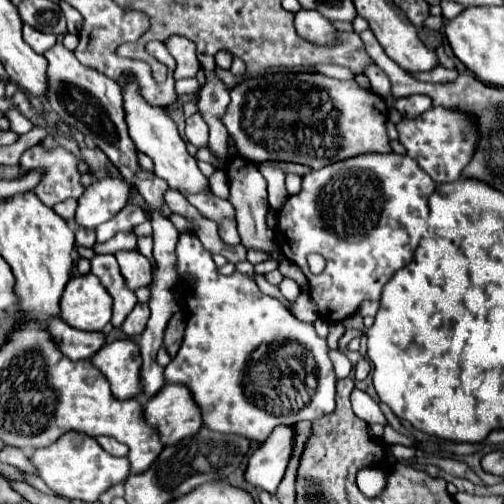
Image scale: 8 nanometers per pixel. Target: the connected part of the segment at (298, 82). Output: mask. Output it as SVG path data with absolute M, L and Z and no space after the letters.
M273 72L235 84L231 102L221 120L229 130L237 152L245 158L253 162L295 162L319 170L357 154L393 152L385 128L387 114L389 108L385 100L373 90L361 88L355 80L335 80L319 72Z

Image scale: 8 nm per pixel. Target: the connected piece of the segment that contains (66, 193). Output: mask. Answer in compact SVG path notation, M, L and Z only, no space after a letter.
M43 146L31 148L19 162L21 170L29 174L31 170L43 170L41 182L31 190L45 206L53 206L67 198L79 198L83 186L79 184L77 158L62 147L45 150Z

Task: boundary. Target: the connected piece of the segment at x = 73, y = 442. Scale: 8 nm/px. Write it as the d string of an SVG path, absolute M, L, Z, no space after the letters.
M67 432L55 444L35 450L31 462L39 468L39 476L47 482L49 488L53 488L55 492L67 498L81 500L81 502L97 502L97 498L107 488L115 484L123 484L125 478L131 474L129 462L125 462L125 458L107 454L97 444L95 438L77 432Z

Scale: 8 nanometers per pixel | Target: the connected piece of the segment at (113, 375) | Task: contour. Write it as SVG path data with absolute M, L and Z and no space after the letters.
M117 340L105 344L91 360L107 376L111 392L117 400L127 400L143 394L141 354L139 344L133 340Z

